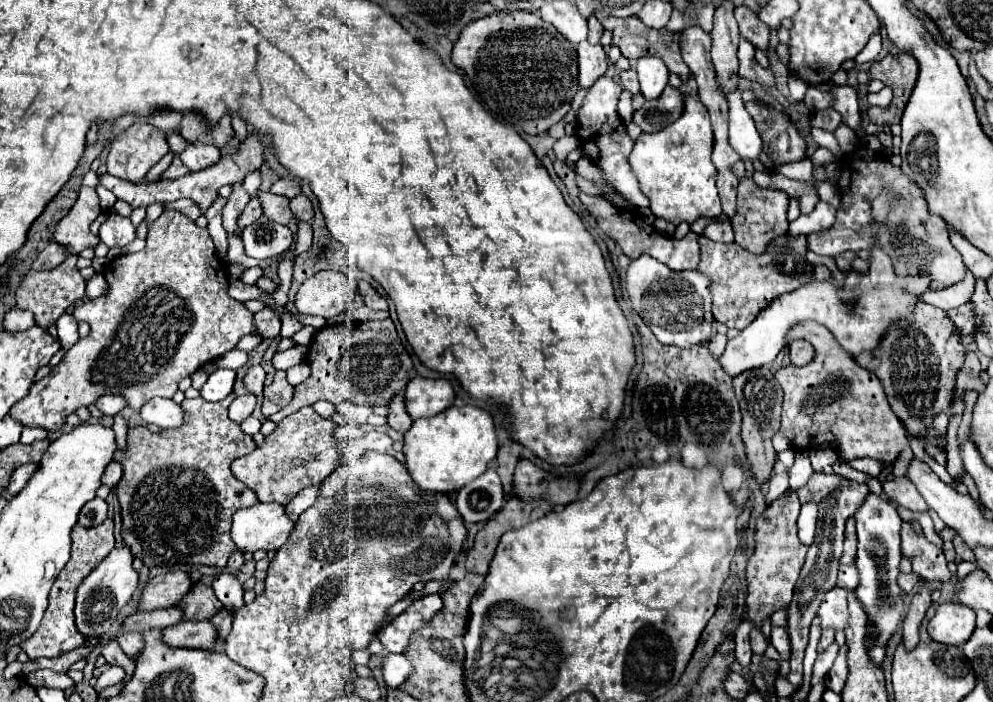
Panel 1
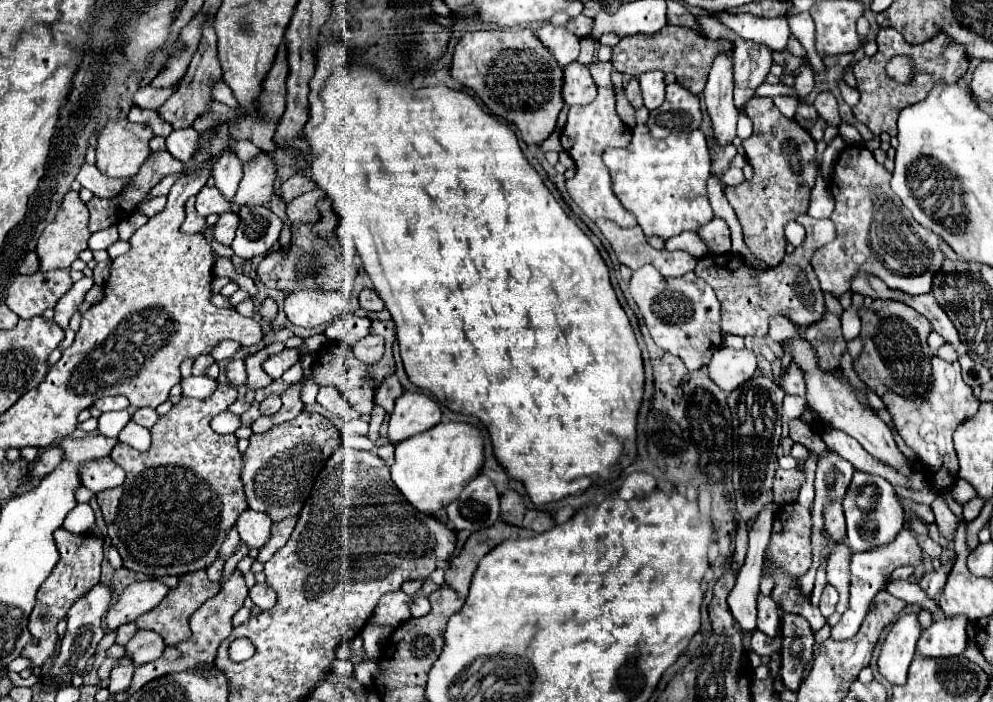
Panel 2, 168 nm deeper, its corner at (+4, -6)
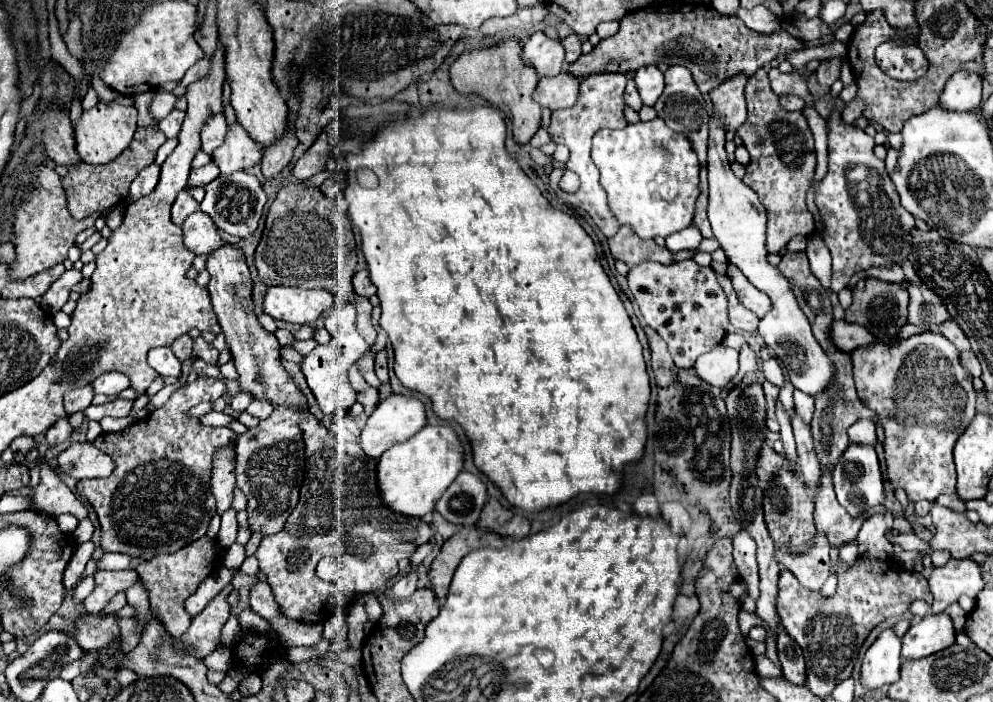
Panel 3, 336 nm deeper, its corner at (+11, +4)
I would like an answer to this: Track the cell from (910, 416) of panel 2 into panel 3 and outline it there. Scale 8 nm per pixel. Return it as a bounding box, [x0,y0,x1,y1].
[852,332,976,502]

